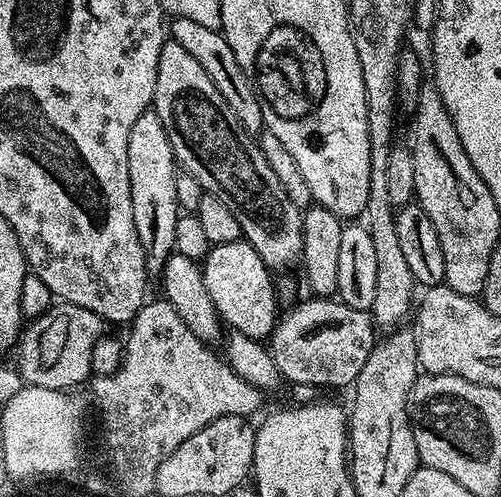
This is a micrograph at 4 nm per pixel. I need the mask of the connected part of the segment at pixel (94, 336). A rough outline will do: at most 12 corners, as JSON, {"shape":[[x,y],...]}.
{"shape":[[54,302],[23,327],[16,367],[61,392],[91,379],[108,321]]}

